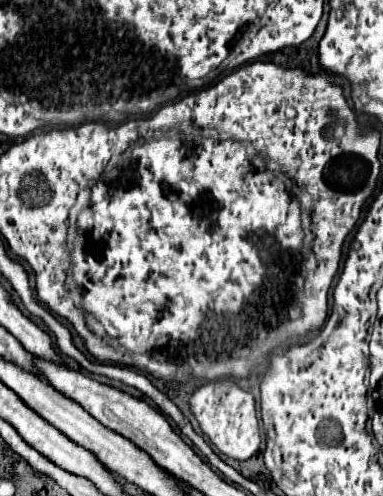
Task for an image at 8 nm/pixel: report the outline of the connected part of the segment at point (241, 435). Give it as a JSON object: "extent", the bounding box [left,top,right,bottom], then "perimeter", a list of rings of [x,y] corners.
{"extent":[188,379,260,461],"perimeter":[[[218,379],[218,381],[208,381],[200,385],[190,395],[188,405],[202,433],[216,445],[220,453],[224,453],[230,459],[238,459],[238,461],[246,461],[258,453],[260,431],[258,431],[254,397],[248,391],[240,389],[232,379]]]}

